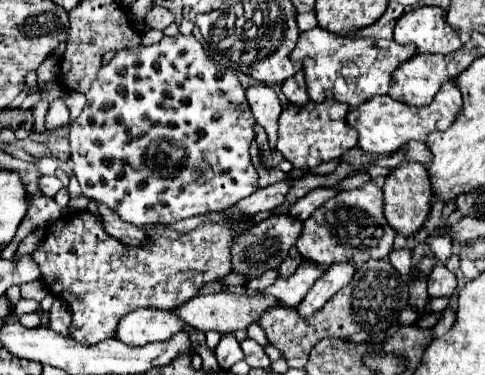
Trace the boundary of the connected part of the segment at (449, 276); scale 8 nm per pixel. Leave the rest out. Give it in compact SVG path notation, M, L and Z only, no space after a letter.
M437 262L431 270L431 274L427 276L427 286L429 286L429 296L437 298L437 296L451 296L455 286L457 286L457 278L453 272L449 272L441 262Z

